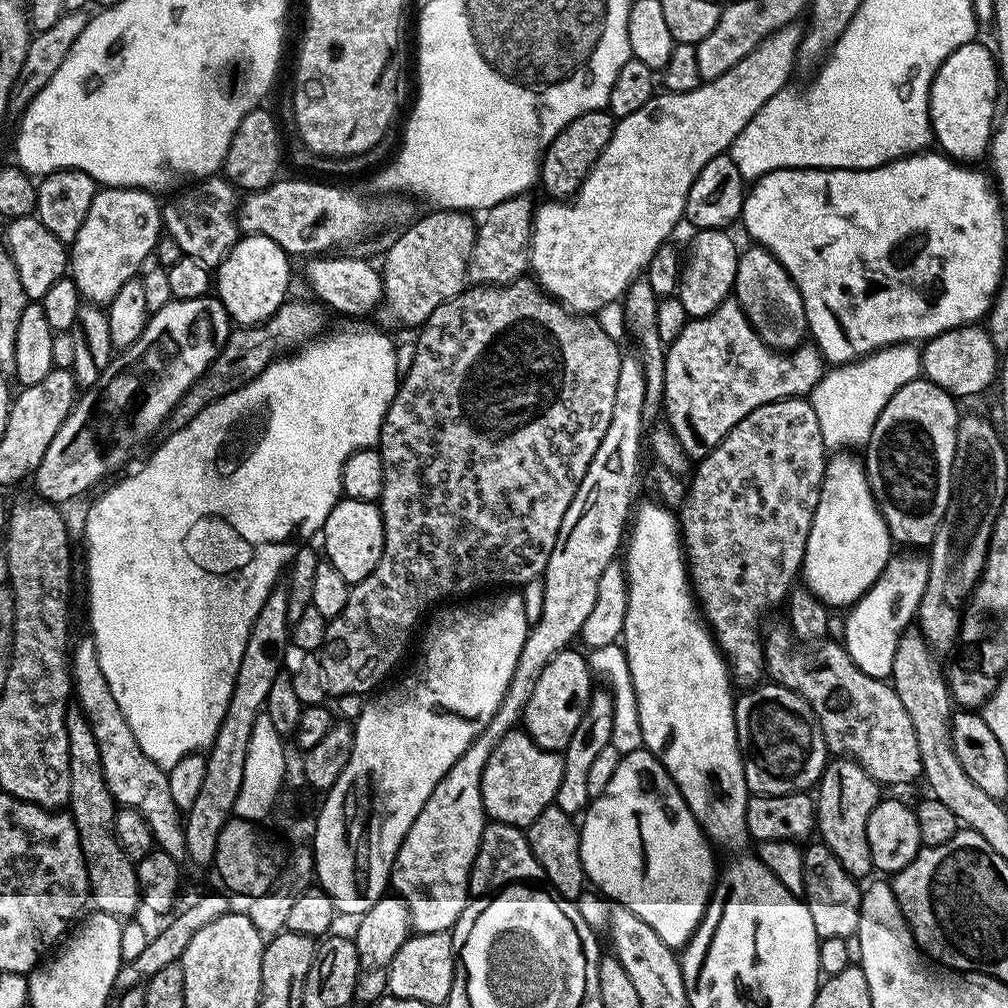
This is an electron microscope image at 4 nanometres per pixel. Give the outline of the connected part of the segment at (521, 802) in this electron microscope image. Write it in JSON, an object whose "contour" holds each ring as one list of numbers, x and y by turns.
{"contour":[[513,730,505,734,502,742,494,746,486,766,482,770,482,802,484,803,484,815,489,821,497,820,513,824,516,828,527,829,529,824,542,814,542,810,553,807,558,786,562,786,562,774,564,773,564,758,561,753,551,752,538,747,532,737,523,730]]}

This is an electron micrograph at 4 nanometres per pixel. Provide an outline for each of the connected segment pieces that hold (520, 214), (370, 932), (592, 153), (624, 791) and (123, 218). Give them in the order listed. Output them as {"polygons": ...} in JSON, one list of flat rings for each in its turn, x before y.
{"polygons":[[[528,194,511,196,483,213,484,221,481,219,476,229,476,241,468,264,467,279,473,285,513,284,529,271,534,215,534,203,530,197]],[[385,894,359,917,357,924,360,925,354,931,354,939,358,950,358,982,354,1000,357,1005,372,1006,388,992,390,962,394,962,394,954,398,954,402,942,406,942,413,931,412,919,403,899,395,894]],[[601,110,599,112,584,112,574,122,570,122,550,142,550,146,544,151,544,157,540,160,539,187,544,187,545,197,553,201,566,200,576,195,576,191,582,186,586,174,594,166,594,162,602,154,602,150,610,142,612,132,616,128,616,120,611,112]],[[645,747,621,755,618,770,614,770,614,778,610,778,610,786,589,803,579,830,585,877,591,883,593,880,597,884,595,887,609,901,634,910,634,914,647,922,666,946,683,949,708,909,708,899,718,879,718,864,716,868,713,845,658,757]],[[101,187,96,193,94,202,90,202,90,210,86,214,86,222,82,222,82,230,78,230,78,238,70,245,70,275,78,286,81,297,85,301,106,306,126,286,128,280,137,279,141,261,146,254,155,252,156,244,162,235,162,204,153,193,142,188,110,188]]]}

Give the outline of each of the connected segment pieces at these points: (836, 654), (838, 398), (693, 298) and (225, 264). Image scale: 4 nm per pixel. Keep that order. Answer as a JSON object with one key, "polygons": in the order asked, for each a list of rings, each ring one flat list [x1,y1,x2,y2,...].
{"polygons":[[[780,622,772,629,763,633,764,641,764,666,766,676,773,684,781,684,799,694,816,715,820,723,820,729,824,735,824,741,829,753,843,754,845,757,857,760,866,774,874,778,877,784,912,784,923,777,922,754,918,750,918,737,914,734,914,722,910,722,910,714,906,714,906,706,902,706,902,698,892,688,887,679,871,677,862,670,850,658,850,654,844,648,843,643,825,639,815,646,796,646,792,629,787,623]],[[915,343,910,344,892,344,888,348,880,348,876,352,872,352,869,356,862,356,858,360,853,360,850,364,842,364,839,366,832,366,824,373,824,377,818,382,818,386,814,386,814,390,810,393,810,402,814,406,814,410,818,414,818,426,822,426,822,438,824,439,825,449,828,450,852,450,855,449,855,444,860,446,867,445,870,434,874,430,874,422,878,422,878,414,886,406,886,402,890,402,890,398,894,394,898,394,898,390,902,390,902,386,906,386,906,382,917,379,921,375,922,369,920,367,920,353,921,349]],[[705,228,699,229,694,235,695,238,690,248,689,256,686,256,680,275,680,284,677,288,676,295,682,306,685,307,688,316,691,319,705,317,716,309,721,302,729,299,733,288,735,287,737,276,737,262,739,260,739,247,736,248,735,242,728,236,730,235,725,229]],[[244,234,237,239,230,254,226,254,226,258,214,272,215,295,237,325,261,324,289,299,288,279,292,276,292,268,288,263,288,253,283,252,278,242,270,238]]]}

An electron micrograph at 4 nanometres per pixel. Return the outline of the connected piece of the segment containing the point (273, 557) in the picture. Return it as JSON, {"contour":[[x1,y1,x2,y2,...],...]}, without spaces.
{"contour":[[380,330,375,331,332,332,325,340,313,338,307,341,299,350,279,357,274,363,268,364,266,370,262,370,262,374,258,374,250,382,243,384,238,390,234,390,230,394,226,394,222,398,212,401,211,404,207,404,185,428,179,428,176,432,165,435,164,445,133,476,128,476,121,484,116,484,113,488,106,489,88,508,88,517,84,520,84,536,88,539,88,612,92,615,90,635,94,638,94,642,98,646,98,662,102,666,102,674,106,674,106,682,110,682,110,694,114,694,114,702,118,702,118,707,122,709,122,714,126,718,126,722,130,726,134,738,138,738,138,746,142,746,142,754,146,754,146,758,153,760,159,768,165,770,173,768,178,762,182,762,182,758,203,753,205,750,211,748,214,738,218,734,218,726,226,714,226,706,230,702,230,694,234,690,234,678,238,674,238,666,242,662,242,650,246,650,246,638,250,638,250,626,254,626,254,618,258,618,258,610,262,610,262,602,266,602,270,590,277,587,279,580,276,579,279,578,280,571,282,571,282,576,285,569,289,567,292,555,296,553,297,545,295,543,288,543,291,540,300,540,296,542,311,541,308,539,315,532,317,535,323,529,324,519,328,517,330,510,342,498,342,470,346,466,350,454,363,448,376,448,380,443,382,422,386,418,388,407,396,393,398,376,403,378,409,372,411,363,414,362,417,346,415,341,409,338,409,340,397,346,394,357,392,357,392,340,388,337,391,335,385,334]]}

